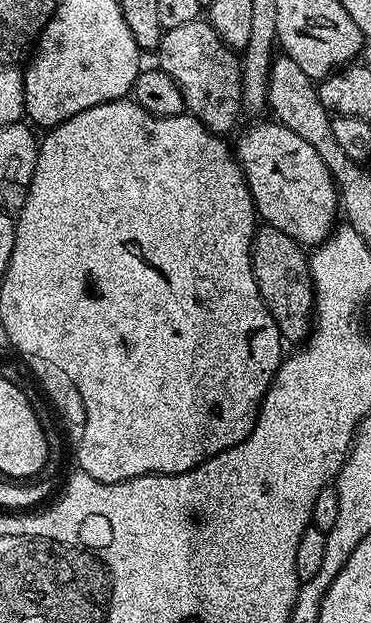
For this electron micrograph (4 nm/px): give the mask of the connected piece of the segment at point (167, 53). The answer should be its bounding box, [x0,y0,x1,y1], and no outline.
[157,18,243,137]

